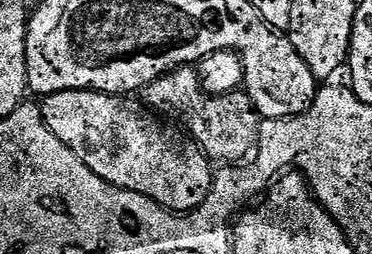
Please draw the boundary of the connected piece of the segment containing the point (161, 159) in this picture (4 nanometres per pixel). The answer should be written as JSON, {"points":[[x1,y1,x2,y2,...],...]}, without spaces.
{"points":[[54,92,44,97,39,107,51,134,55,134,55,138,59,138,59,142,63,142,63,146,74,152,99,178,116,188,143,194,161,207,168,208,170,213,194,212,204,200,210,199,215,175,214,165,200,144,188,139,180,140,175,133,161,128,162,121,152,111,146,110,138,101,137,105,133,100,136,99,109,96,105,92]]}

